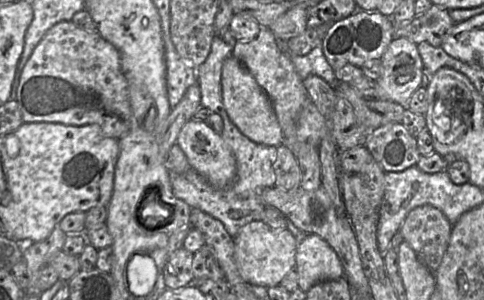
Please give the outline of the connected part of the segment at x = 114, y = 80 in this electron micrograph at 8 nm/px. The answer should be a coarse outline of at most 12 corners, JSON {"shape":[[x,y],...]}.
{"shape":[[55,24],[22,70],[24,123],[131,126],[119,51]]}

